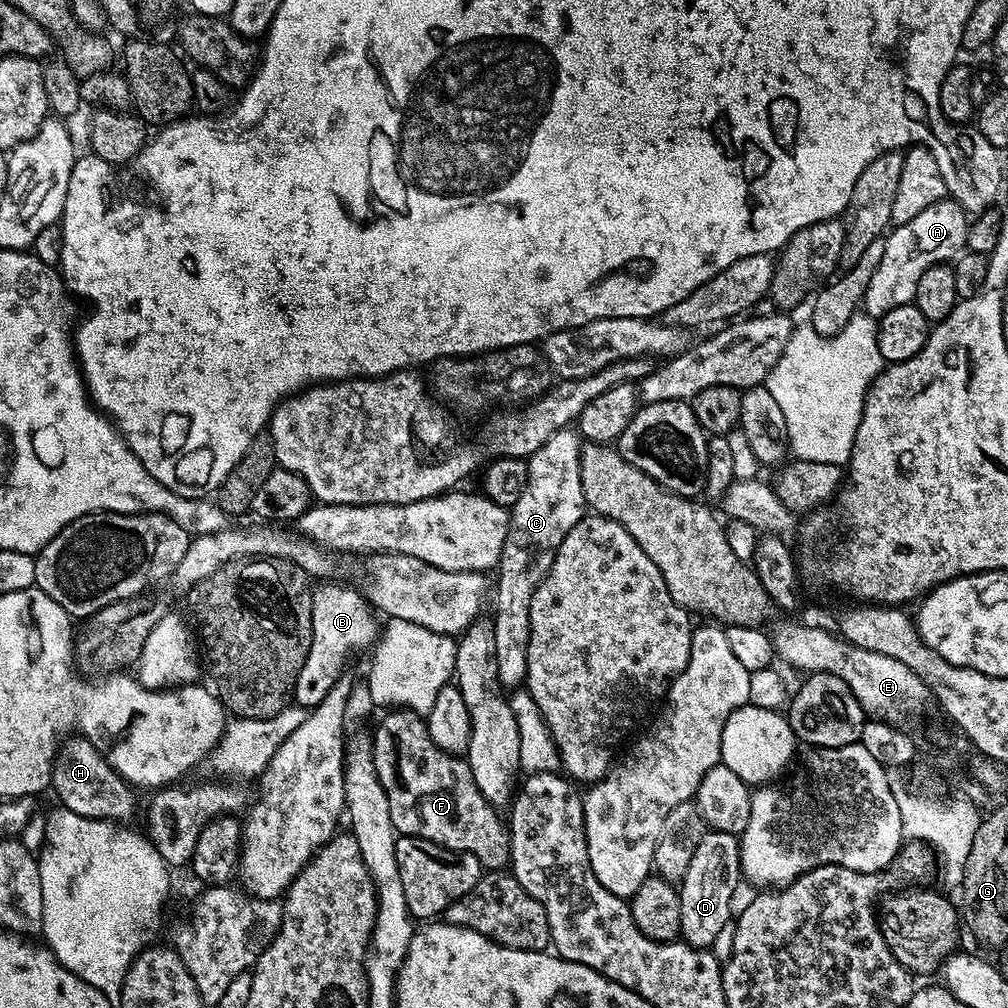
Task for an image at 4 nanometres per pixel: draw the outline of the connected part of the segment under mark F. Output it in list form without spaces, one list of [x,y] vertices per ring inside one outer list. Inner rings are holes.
[[[407,708],[388,710],[380,720],[376,732],[371,733],[374,766],[378,774],[378,782],[382,782],[382,790],[386,790],[386,798],[390,802],[390,822],[400,836],[417,836],[426,838],[438,846],[446,846],[455,852],[474,854],[478,858],[481,869],[504,870],[509,867],[510,838],[505,817],[486,798],[482,798],[482,790],[474,782],[474,774],[470,770],[467,759],[442,750],[430,738],[425,717],[419,712],[410,712]]]

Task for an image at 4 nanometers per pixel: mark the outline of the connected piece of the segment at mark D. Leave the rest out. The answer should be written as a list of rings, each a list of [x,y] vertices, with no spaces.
[[[712,829],[705,831],[694,850],[685,875],[678,884],[681,915],[679,926],[683,943],[705,950],[712,946],[721,927],[733,917],[730,899],[741,880],[740,844],[737,835]]]

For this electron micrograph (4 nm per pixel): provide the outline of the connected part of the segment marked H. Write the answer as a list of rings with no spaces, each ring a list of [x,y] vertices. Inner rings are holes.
[[[72,734],[57,749],[52,766],[51,789],[58,796],[59,805],[86,818],[128,822],[136,812],[133,785],[123,780],[106,762],[101,752],[86,737]]]

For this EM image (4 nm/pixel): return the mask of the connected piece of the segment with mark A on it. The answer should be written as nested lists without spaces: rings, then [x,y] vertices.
[[[951,198],[934,202],[910,222],[897,224],[887,233],[886,254],[882,257],[870,284],[866,287],[862,308],[867,315],[879,318],[894,310],[894,306],[913,303],[918,290],[918,278],[930,266],[943,264],[961,255],[967,242],[969,213]]]

